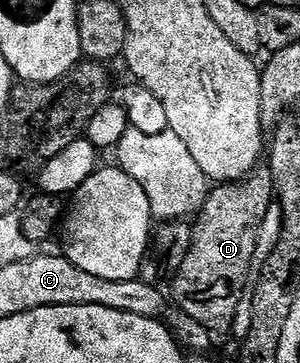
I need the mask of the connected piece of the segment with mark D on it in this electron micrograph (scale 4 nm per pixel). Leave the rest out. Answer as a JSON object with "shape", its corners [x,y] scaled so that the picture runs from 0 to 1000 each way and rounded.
{"shape":[[[853,468],[803,496],[723,510],[717,521],[717,529],[710,521],[690,532],[687,551],[650,598],[627,708],[613,711],[603,744],[587,749],[570,771],[577,771],[573,810],[610,868],[640,873],[703,917],[727,920],[727,915],[763,917],[777,906],[783,868],[813,832],[827,799],[843,741],[840,722],[863,680],[863,645],[873,639],[890,590],[910,576],[920,532],[913,488],[887,468]]]}

